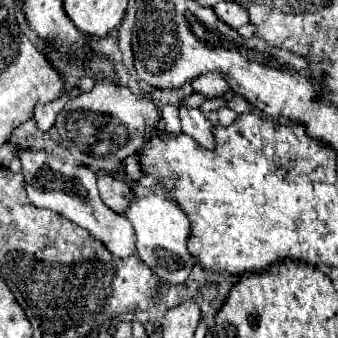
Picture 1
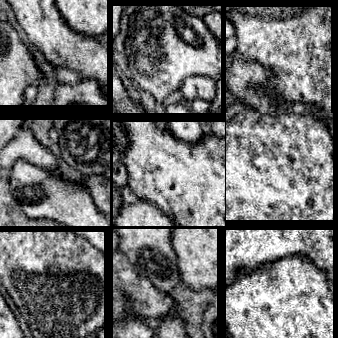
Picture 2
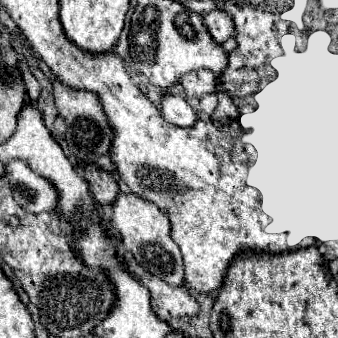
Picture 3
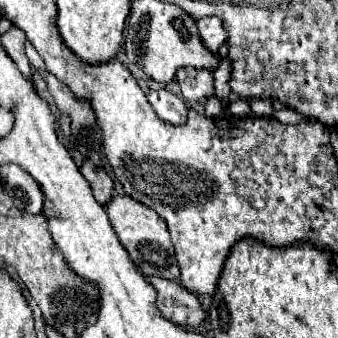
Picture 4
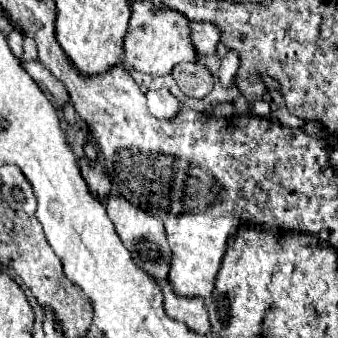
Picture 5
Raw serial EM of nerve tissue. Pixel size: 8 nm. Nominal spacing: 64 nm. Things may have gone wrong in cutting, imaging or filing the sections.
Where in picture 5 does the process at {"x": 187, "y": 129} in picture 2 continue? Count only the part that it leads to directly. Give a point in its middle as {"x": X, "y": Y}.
{"x": 162, "y": 104}

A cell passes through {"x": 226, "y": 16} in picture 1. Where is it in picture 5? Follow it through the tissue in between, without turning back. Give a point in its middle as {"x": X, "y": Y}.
{"x": 205, "y": 37}

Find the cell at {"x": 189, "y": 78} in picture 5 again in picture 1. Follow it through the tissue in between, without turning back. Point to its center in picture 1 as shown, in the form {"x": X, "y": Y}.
{"x": 212, "y": 85}

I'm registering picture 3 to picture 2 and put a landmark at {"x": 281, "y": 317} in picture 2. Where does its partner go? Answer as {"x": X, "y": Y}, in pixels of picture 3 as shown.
{"x": 286, "y": 313}

